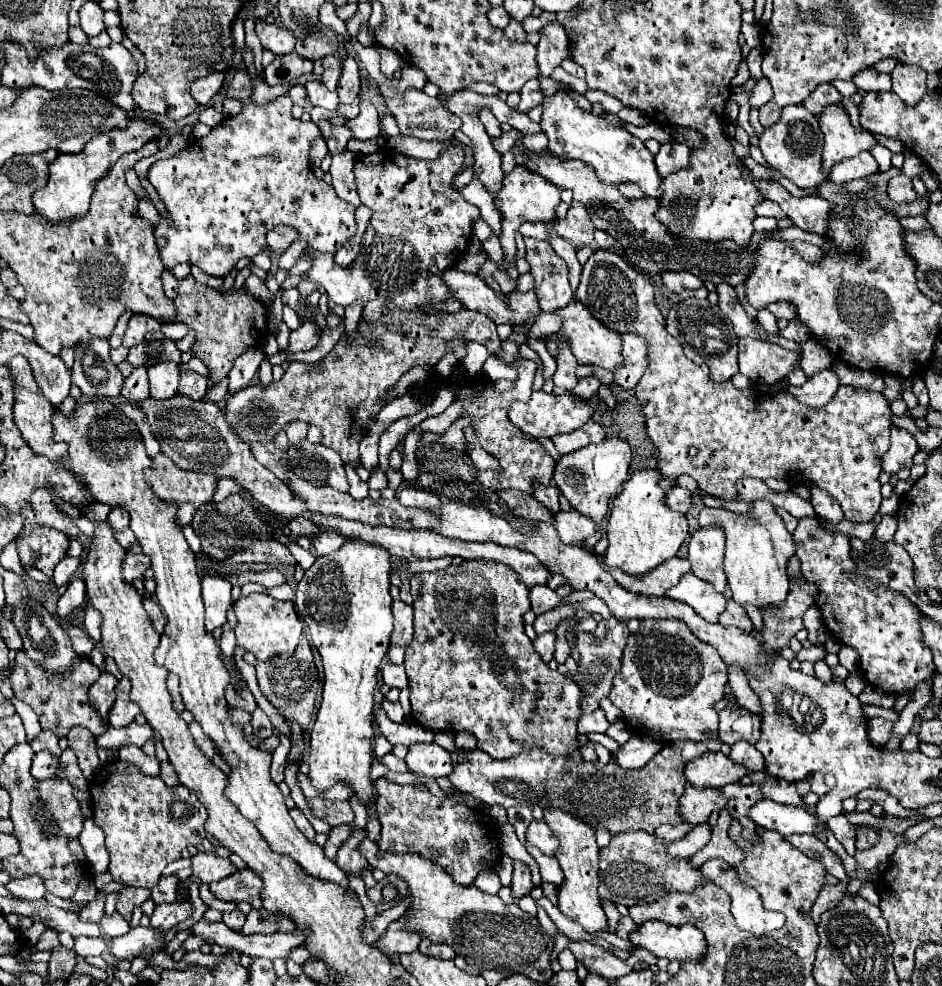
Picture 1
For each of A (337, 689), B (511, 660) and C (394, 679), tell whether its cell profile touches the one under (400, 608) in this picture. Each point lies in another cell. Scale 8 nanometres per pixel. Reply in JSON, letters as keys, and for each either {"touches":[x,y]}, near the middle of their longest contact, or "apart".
{"A":{"touches":[391,631]},"B":{"touches":[412,634]},"C":{"touches":[394,662]}}

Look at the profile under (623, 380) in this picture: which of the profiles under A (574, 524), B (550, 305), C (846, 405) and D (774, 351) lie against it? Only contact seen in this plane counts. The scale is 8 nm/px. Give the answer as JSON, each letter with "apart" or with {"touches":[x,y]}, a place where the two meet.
{"A":"apart","B":"apart","C":{"touches":[646,351]},"D":"apart"}

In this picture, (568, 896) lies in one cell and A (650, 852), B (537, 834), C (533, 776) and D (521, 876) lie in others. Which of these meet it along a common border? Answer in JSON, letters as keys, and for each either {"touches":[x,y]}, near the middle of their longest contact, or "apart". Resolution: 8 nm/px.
{"A":{"touches":[598,876]},"B":{"touches":[554,835]},"C":{"touches":[570,814]},"D":"apart"}

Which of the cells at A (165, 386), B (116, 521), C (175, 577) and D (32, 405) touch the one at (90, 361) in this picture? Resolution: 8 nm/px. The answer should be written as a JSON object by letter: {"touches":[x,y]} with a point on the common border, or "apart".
{"A":"apart","B":"apart","C":{"touches":[100,397]},"D":"apart"}

